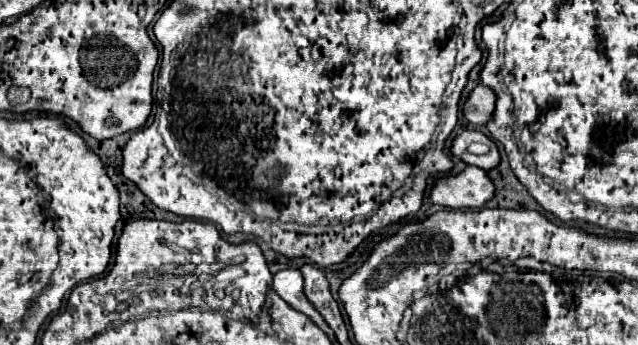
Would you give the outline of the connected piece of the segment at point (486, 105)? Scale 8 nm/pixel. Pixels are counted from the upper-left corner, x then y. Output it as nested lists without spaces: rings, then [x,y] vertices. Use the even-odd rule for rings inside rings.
[[[478,84],[464,104],[464,116],[472,124],[488,124],[496,108],[496,94],[492,88]]]

